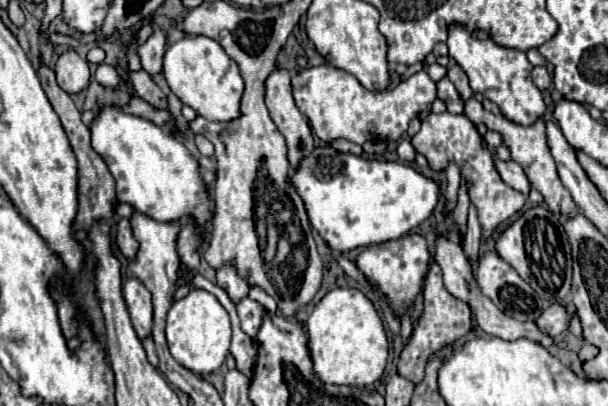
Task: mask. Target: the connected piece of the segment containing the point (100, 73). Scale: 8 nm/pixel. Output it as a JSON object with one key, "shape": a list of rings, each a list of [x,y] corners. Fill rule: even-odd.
{"shape":[[[101,63],[95,71],[95,79],[103,85],[103,87],[119,87],[123,81],[119,77],[119,73],[115,71],[115,67],[107,65],[107,63]]]}

